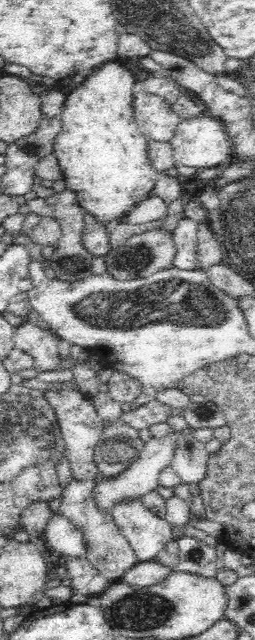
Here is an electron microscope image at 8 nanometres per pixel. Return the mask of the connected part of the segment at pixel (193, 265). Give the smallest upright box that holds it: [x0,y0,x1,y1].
[173,218,201,270]

